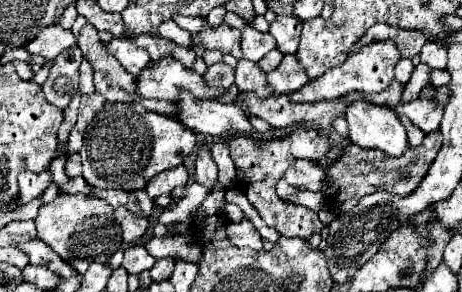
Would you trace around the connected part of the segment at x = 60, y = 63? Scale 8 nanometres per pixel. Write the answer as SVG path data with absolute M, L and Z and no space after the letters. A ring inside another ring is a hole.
M71 46L69 50L61 52L51 66L49 78L43 84L43 94L47 102L55 104L57 108L67 108L71 96L75 96L79 86L79 64L83 60L83 52L79 46Z

